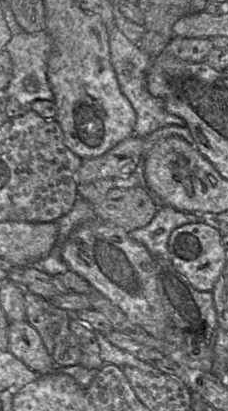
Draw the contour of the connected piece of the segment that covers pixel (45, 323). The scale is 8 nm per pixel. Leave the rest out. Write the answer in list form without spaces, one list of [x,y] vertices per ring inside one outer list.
[[[25,292],[27,321],[39,333],[43,344],[57,367],[80,364],[79,340],[70,330],[68,311],[54,306],[43,297]]]

